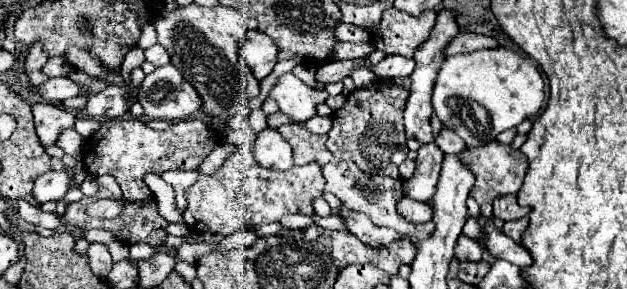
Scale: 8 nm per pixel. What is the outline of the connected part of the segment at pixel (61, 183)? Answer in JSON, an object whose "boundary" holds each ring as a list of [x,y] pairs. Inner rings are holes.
{"boundary":[[[66,170],[62,172],[46,172],[44,176],[40,176],[36,182],[34,182],[34,200],[38,204],[44,204],[48,200],[58,200],[62,198],[64,194],[68,192],[68,176],[66,176]]]}

